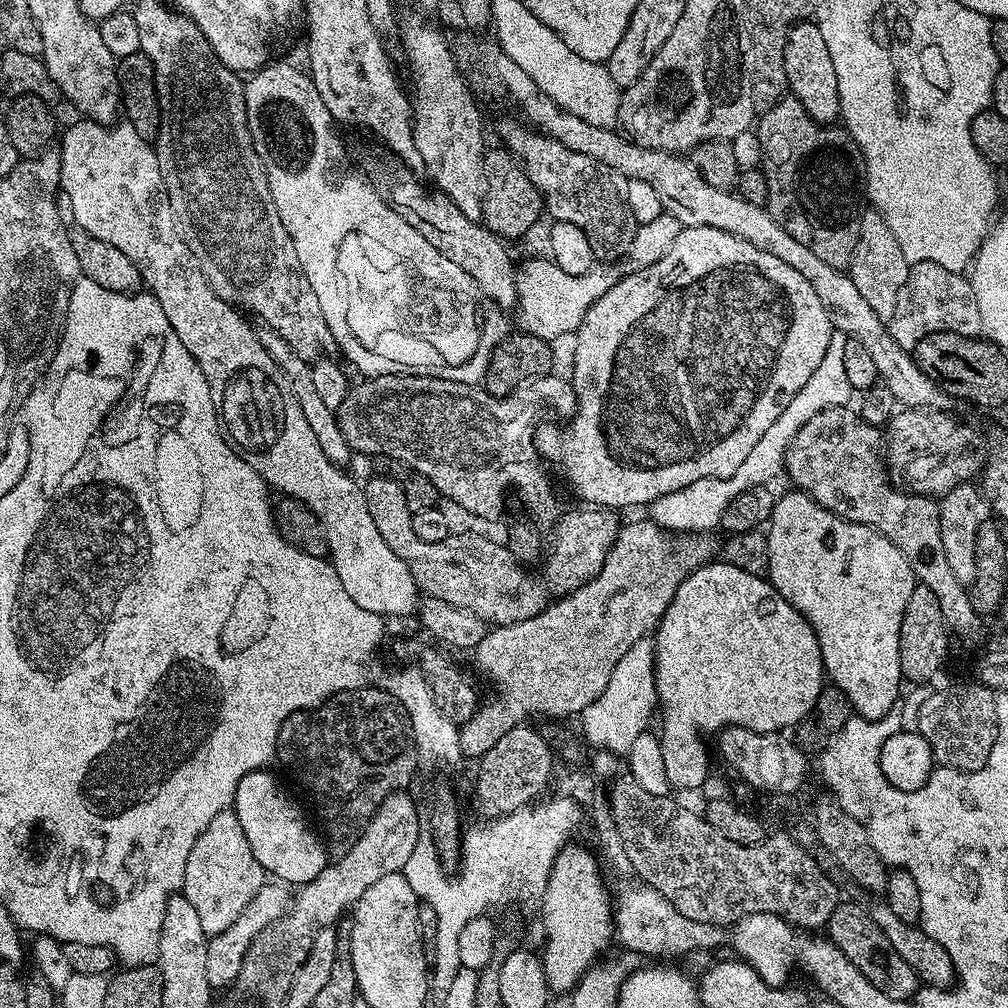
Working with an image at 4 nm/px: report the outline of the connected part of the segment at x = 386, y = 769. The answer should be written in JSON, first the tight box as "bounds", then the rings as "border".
{"bounds":[276,686,418,857],"border":[[[380,686],[356,688],[352,692],[340,692],[325,704],[307,713],[295,712],[282,722],[278,730],[276,760],[292,771],[292,776],[304,787],[320,824],[324,827],[326,848],[333,857],[344,856],[358,842],[364,827],[372,821],[372,815],[391,792],[407,789],[418,767],[416,740],[412,736],[412,724],[408,712]]]}

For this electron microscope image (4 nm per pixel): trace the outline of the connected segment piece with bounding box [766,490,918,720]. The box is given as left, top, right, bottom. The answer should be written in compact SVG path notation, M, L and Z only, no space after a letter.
M791 491L777 499L772 517L768 519L766 525L768 537L768 575L766 579L774 586L774 590L778 590L778 594L782 594L782 598L786 598L786 602L790 602L790 606L794 606L794 610L798 610L798 614L802 614L802 618L806 618L810 622L810 626L818 638L827 679L838 690L842 690L842 694L846 694L846 698L852 703L853 713L863 716L866 720L877 720L886 715L891 708L897 707L902 696L902 691L900 692L900 684L902 685L900 627L902 626L902 614L906 614L906 602L910 602L910 594L918 583L916 575L910 570L910 562L906 562L902 550L898 550L898 546L894 546L894 542L887 540L882 533L877 532L874 528L867 528L864 524L855 524L840 516L835 516L829 508L821 508L820 504L811 496L807 496L805 492Z

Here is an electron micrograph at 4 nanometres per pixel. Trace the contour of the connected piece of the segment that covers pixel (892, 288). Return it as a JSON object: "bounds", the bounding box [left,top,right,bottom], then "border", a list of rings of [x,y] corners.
{"bounds":[850,210,910,321],"border":[[[868,210],[860,218],[860,237],[858,246],[854,250],[854,258],[850,265],[850,275],[854,286],[858,286],[862,298],[874,309],[874,314],[882,321],[889,321],[894,314],[894,305],[898,303],[898,290],[908,277],[910,261],[902,254],[902,246],[898,246],[898,238],[886,226],[882,214],[875,210]]]}

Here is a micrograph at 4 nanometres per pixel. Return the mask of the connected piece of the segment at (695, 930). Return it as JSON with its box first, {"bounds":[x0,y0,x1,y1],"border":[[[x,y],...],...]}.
{"bounds":[613,882,726,957],"border":[[[635,882],[628,890],[615,895],[613,907],[614,936],[625,951],[639,952],[641,957],[648,956],[680,956],[687,957],[694,950],[712,952],[720,943],[725,943],[726,932],[719,924],[710,922],[694,922],[694,918],[686,918],[686,914],[678,914],[674,906],[658,890],[649,884]]]}

